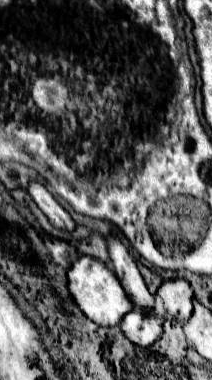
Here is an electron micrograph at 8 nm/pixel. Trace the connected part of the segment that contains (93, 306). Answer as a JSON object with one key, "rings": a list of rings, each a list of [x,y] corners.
{"rings":[[[90,255],[78,257],[76,263],[72,265],[72,269],[68,271],[68,289],[70,289],[72,297],[76,299],[78,307],[88,315],[88,319],[92,319],[96,325],[102,325],[102,327],[118,325],[122,321],[122,317],[134,309],[132,299],[128,295],[124,295],[124,287],[120,283],[120,279],[114,275],[112,267]]]}

